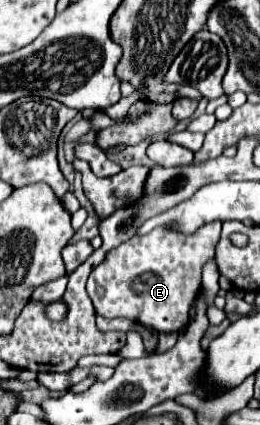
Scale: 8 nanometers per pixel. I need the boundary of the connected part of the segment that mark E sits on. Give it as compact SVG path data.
M206 224L198 236L182 236L168 228L156 228L112 248L106 260L88 278L88 296L96 314L104 318L128 318L158 332L180 332L188 324L188 310L200 290L202 266L214 258L214 244L222 224Z

